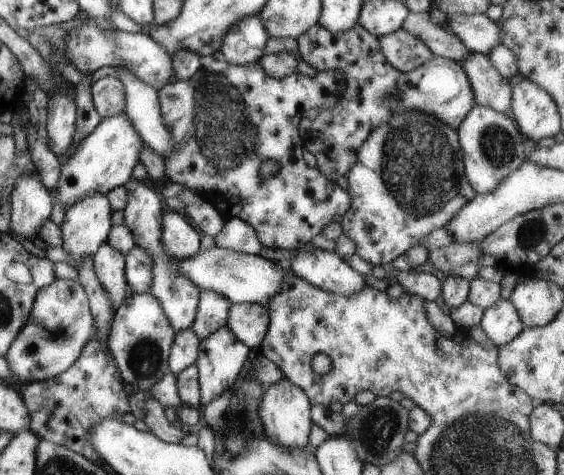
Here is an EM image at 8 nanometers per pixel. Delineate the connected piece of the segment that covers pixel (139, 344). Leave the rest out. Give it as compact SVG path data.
M128 293L114 311L107 336L107 350L123 383L148 392L168 372L167 358L175 333L154 296Z

